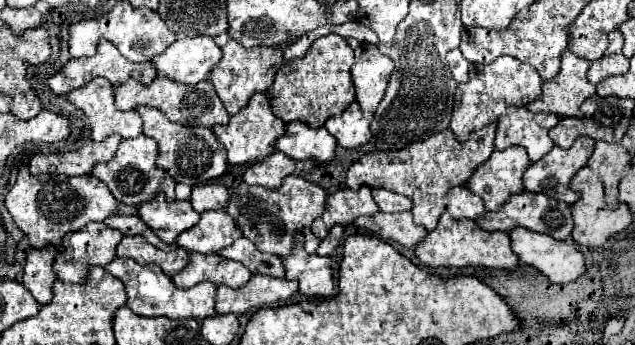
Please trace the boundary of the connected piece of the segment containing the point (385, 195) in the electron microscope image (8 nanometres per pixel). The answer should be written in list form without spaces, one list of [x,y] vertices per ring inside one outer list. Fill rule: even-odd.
[[[374,188],[372,196],[374,196],[374,200],[376,200],[376,204],[382,212],[404,212],[404,210],[412,208],[410,198],[406,198],[402,194],[396,194],[396,192],[390,192],[390,190]]]

